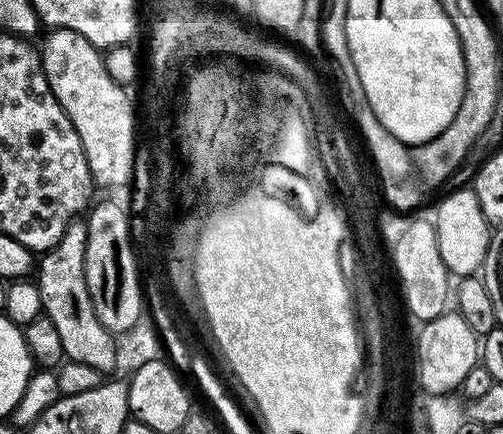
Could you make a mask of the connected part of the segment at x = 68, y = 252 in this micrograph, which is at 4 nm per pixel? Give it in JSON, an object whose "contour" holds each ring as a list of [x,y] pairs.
{"contour":[[[74,221],[67,225],[63,237],[50,251],[39,259],[41,276],[35,279],[41,289],[41,305],[44,318],[59,332],[65,350],[65,359],[74,363],[89,365],[91,369],[108,373],[117,367],[117,339],[114,332],[107,330],[95,313],[87,281],[81,275],[85,271],[85,259],[81,256],[81,241],[89,236],[89,225],[85,221]]]}

